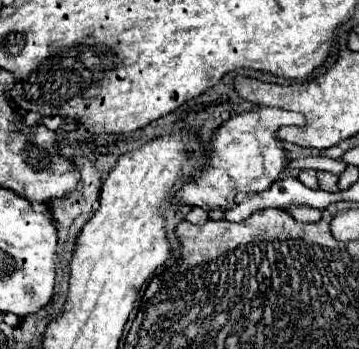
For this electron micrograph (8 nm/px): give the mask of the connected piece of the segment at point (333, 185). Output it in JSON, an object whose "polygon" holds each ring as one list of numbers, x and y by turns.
{"polygon":[[317,172,317,178,319,178,321,190,325,190,325,192,337,192,337,190,339,190,339,186,337,186,337,176,335,176,335,174]]}

